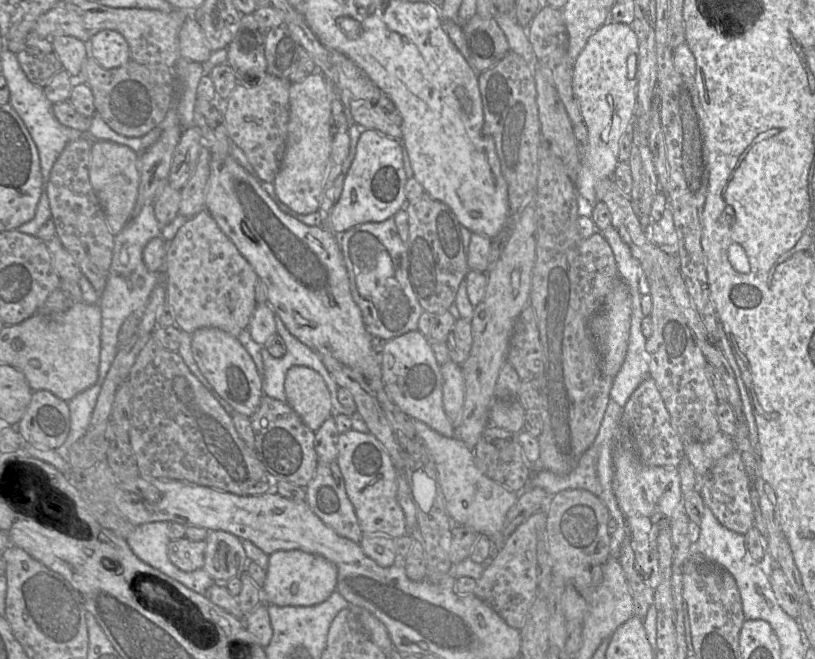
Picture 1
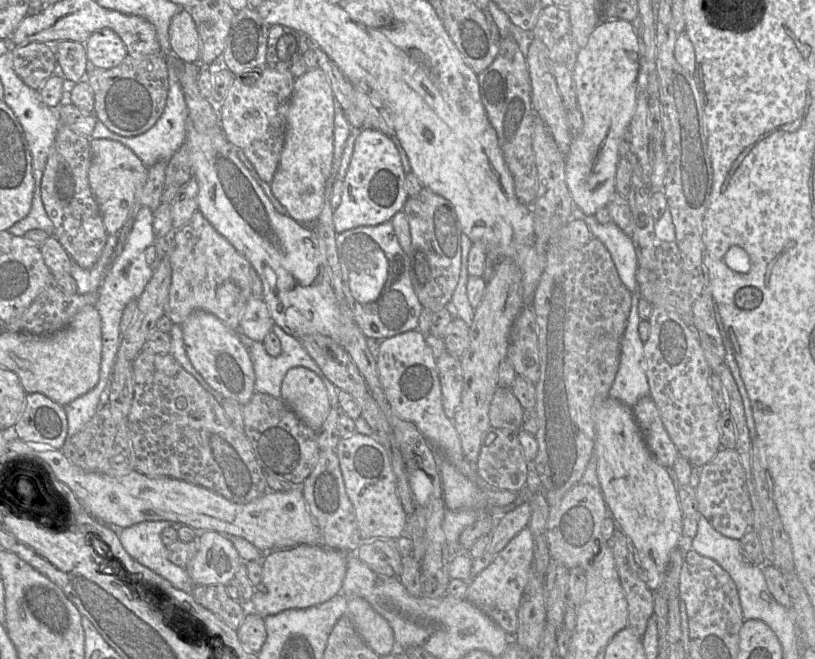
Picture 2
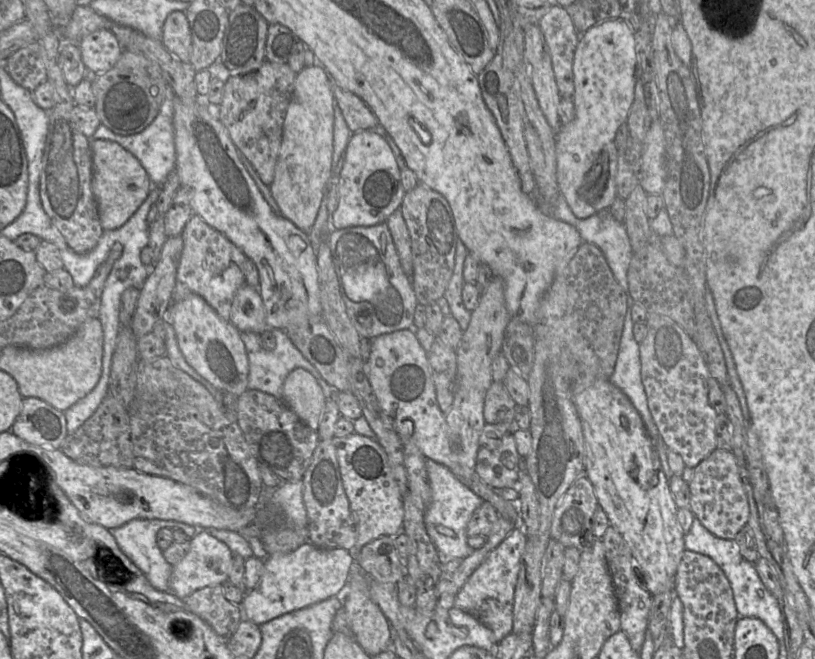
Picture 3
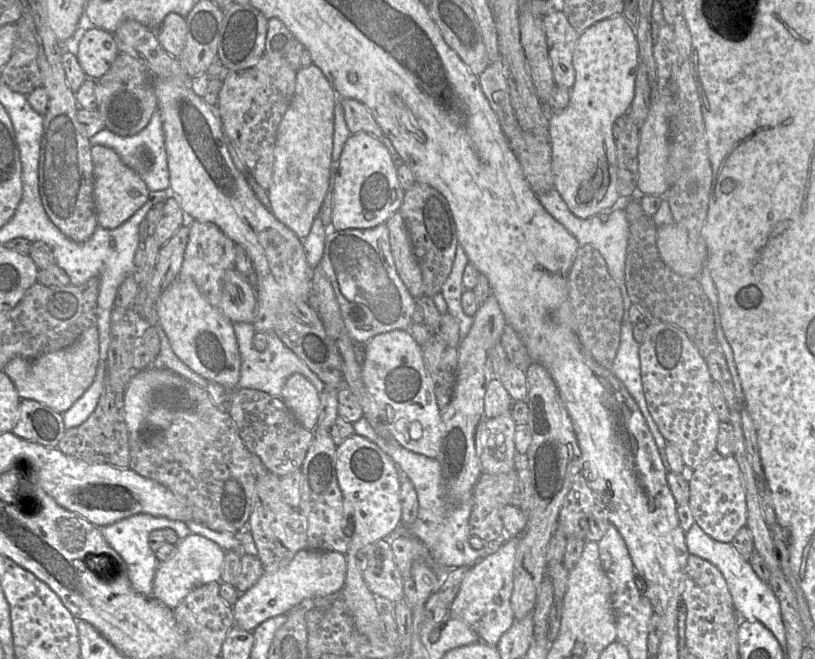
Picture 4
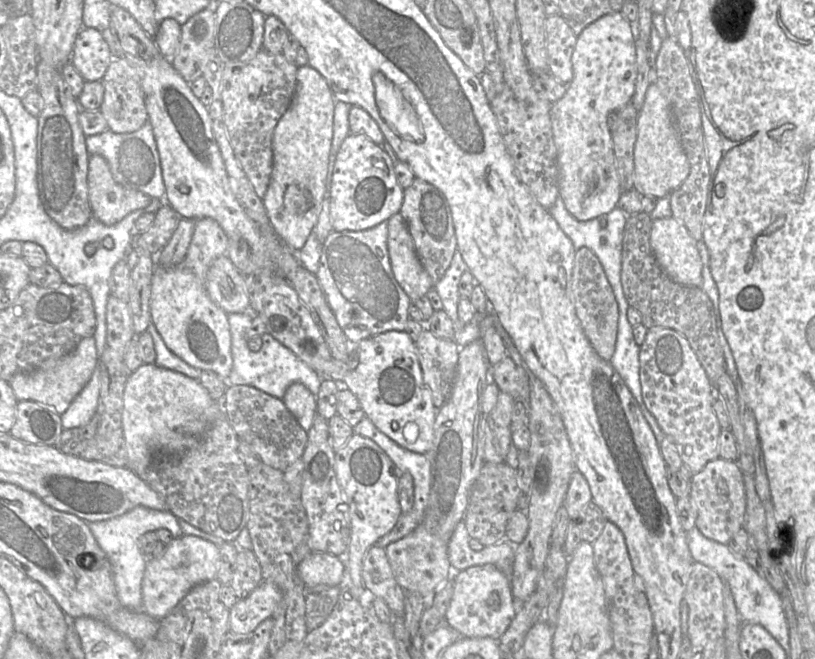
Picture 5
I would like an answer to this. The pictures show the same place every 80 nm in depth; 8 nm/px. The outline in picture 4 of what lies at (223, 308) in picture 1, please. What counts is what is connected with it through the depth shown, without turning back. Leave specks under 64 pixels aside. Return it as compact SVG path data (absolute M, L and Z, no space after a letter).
M187 220L186 225L189 225L188 242L178 279L192 280L208 302L219 308L223 277L235 267L236 245L212 223Z

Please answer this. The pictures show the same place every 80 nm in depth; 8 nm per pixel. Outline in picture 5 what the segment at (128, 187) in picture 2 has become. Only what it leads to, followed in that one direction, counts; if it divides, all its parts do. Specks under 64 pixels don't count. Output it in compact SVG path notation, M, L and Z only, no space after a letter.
M97 154L89 157L87 183L93 216L107 226L118 223L133 211L147 207L152 200L138 190L118 184L107 161Z

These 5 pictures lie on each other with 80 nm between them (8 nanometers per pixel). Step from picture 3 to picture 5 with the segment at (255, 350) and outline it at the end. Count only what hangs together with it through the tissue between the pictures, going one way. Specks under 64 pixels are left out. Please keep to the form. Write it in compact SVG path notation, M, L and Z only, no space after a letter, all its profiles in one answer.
M252 312L230 313L227 314L227 318L230 326L233 359L230 375L226 379L228 385L249 385L281 400L287 388L293 383L301 383L313 395L318 394L322 378L272 335L265 333L261 336L262 347L258 352L249 349L246 331L252 324Z

